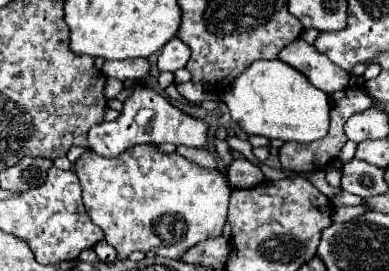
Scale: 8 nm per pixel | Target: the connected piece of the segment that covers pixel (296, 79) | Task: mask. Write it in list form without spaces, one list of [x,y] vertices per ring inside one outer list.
[[[256,60],[230,84],[220,100],[246,134],[266,136],[268,140],[280,138],[284,142],[314,142],[328,132],[328,94],[314,88],[302,72],[296,72],[282,60]]]

